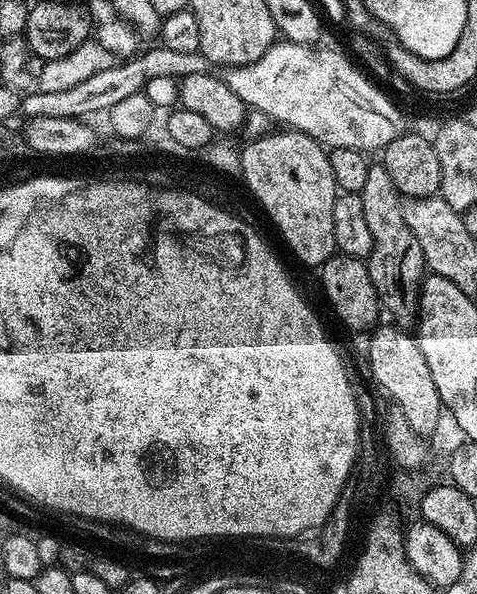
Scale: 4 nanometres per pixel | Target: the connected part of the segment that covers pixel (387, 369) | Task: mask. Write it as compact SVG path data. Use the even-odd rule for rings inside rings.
M401 327L393 329L372 330L373 338L369 341L369 369L377 380L377 385L389 397L397 400L401 408L400 416L418 435L430 435L437 429L443 417L443 406L439 399L439 391L435 387L435 379L431 379L431 367L423 359L423 351L419 347L416 336Z

